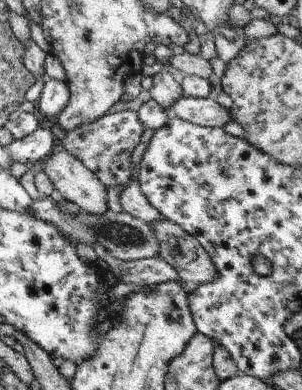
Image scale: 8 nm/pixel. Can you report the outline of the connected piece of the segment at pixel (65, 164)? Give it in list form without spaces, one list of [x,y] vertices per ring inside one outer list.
[[[68,152],[50,153],[38,162],[41,162],[42,172],[54,190],[66,201],[89,214],[107,211],[105,187]]]

